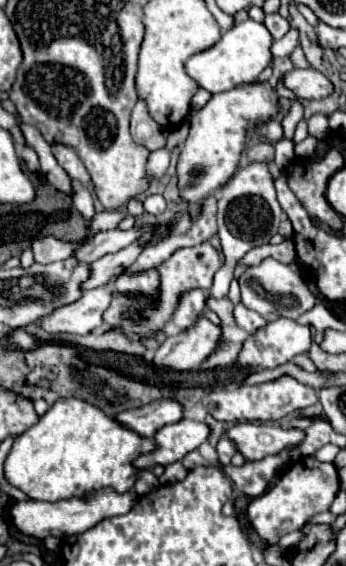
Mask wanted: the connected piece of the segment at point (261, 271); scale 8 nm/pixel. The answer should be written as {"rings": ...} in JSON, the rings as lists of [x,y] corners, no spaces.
{"rings":[[[271,257],[257,267],[247,267],[247,271],[239,277],[239,285],[241,285],[241,303],[247,309],[257,311],[267,321],[273,321],[279,317],[297,319],[317,303],[315,295],[309,291],[309,287],[305,285],[305,281],[297,271],[293,271],[289,265],[283,265]]]}

